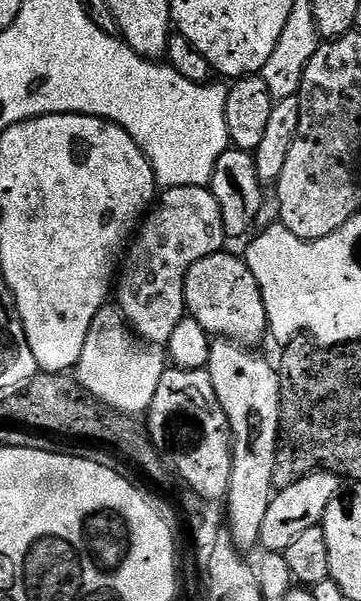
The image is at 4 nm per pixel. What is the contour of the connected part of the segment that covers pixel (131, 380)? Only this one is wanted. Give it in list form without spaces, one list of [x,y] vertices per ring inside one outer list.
[[[117,306],[101,308],[90,327],[78,360],[76,379],[82,389],[100,404],[131,418],[149,412],[160,378],[166,373],[168,356],[161,347],[143,342],[128,327],[122,309]]]

